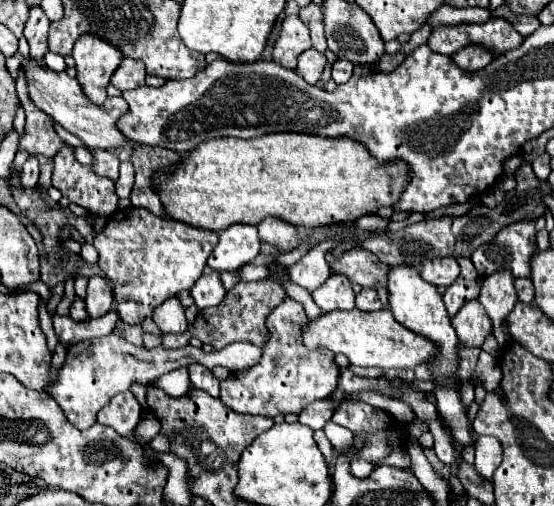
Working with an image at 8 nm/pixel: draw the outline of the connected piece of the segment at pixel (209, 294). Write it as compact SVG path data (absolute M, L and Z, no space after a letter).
M214 271L202 273L202 277L196 281L196 285L190 289L190 293L192 293L198 309L216 307L222 303L224 295L226 295L224 285L220 281L220 275Z

